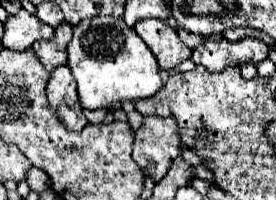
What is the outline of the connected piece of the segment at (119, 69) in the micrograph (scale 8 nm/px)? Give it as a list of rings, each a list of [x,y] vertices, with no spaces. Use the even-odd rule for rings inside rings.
[[[96,16],[74,26],[74,38],[68,44],[68,68],[78,84],[78,98],[84,108],[108,108],[114,102],[136,102],[150,98],[162,88],[160,68],[144,40],[128,28],[122,18]]]

